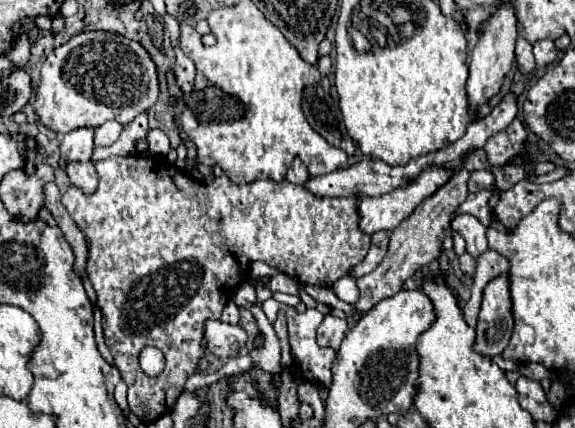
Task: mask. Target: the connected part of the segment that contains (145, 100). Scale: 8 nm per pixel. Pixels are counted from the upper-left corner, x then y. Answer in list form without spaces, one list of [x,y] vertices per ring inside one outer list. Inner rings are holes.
[[[83,31],[47,55],[41,67],[39,89],[41,91],[37,93],[37,101],[33,105],[37,117],[51,131],[65,135],[79,127],[99,127],[111,119],[117,119],[119,123],[127,125],[139,113],[147,111],[149,107],[157,103],[159,79],[157,79],[155,61],[141,43],[121,37],[119,33],[111,33],[111,31]]]

